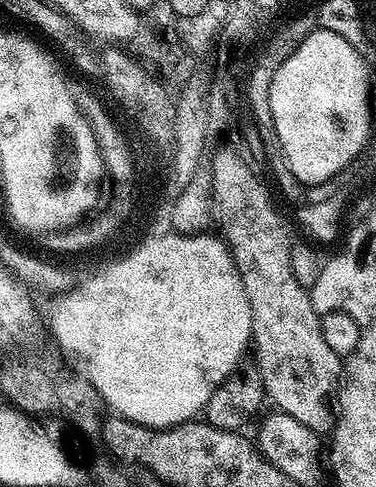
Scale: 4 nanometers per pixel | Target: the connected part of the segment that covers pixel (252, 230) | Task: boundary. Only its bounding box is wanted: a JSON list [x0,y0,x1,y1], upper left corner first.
[209,149,344,435]

